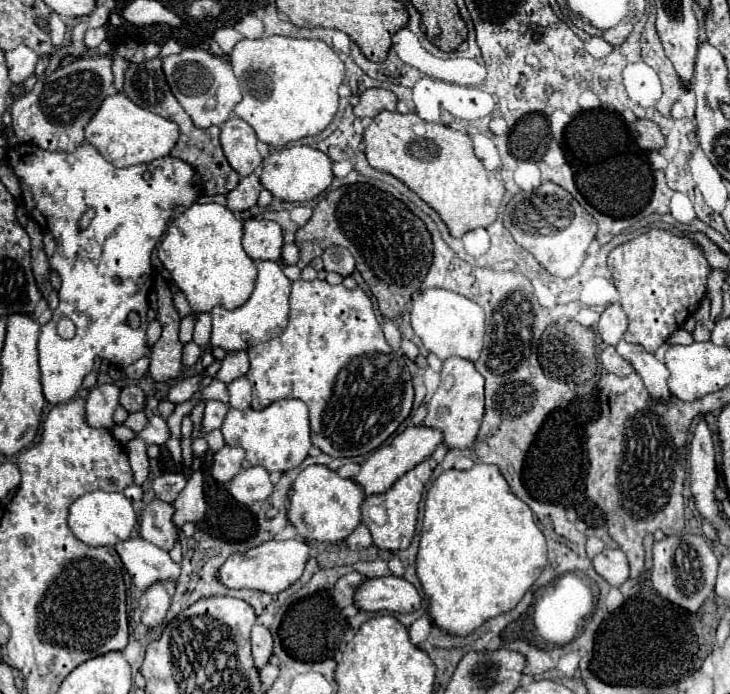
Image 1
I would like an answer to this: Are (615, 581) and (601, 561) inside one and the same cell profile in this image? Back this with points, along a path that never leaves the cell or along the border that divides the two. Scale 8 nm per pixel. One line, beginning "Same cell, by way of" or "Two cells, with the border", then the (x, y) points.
Same cell, by way of (614, 568)

